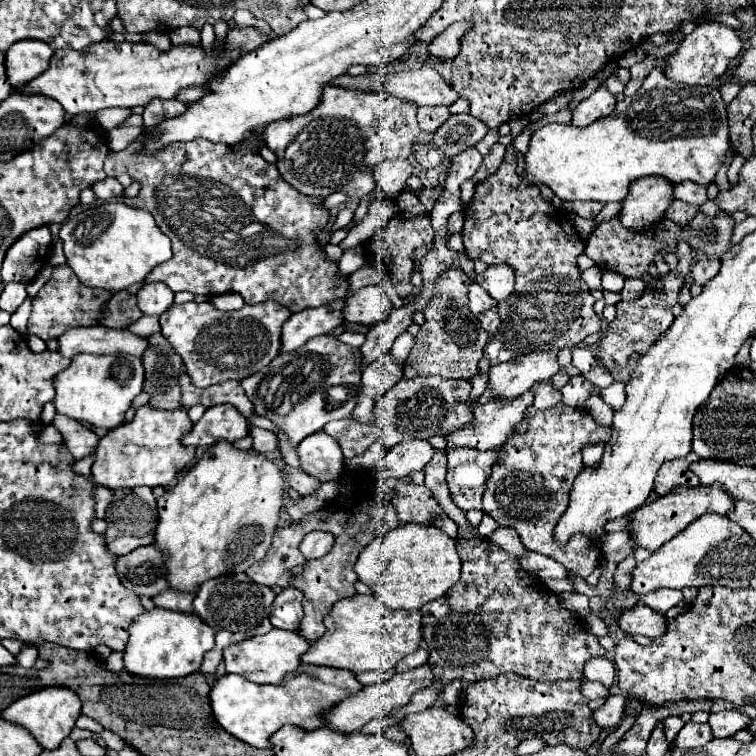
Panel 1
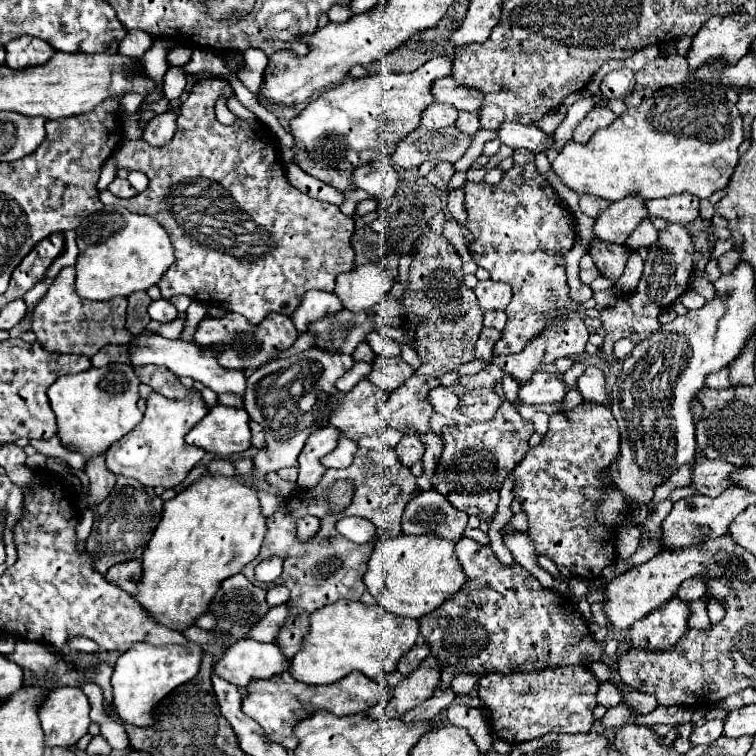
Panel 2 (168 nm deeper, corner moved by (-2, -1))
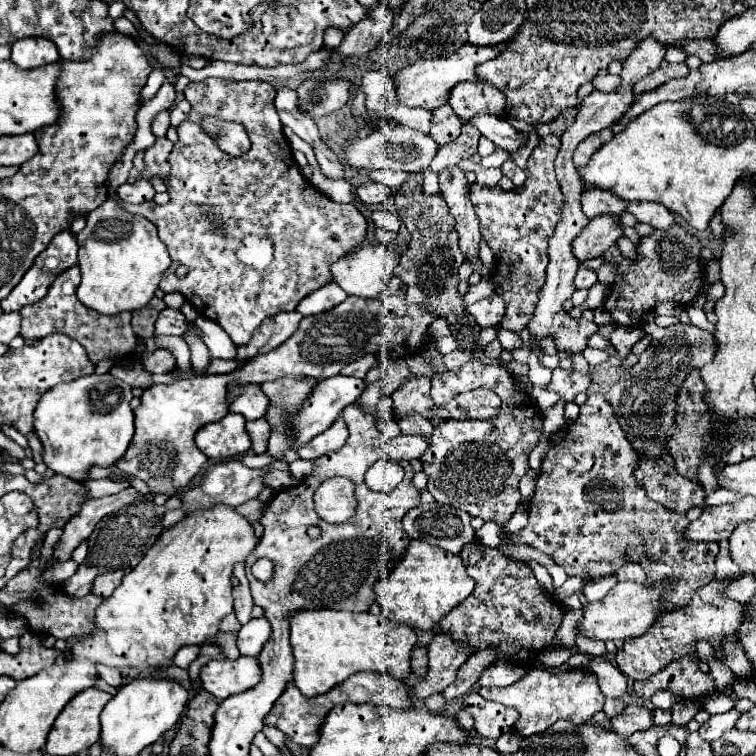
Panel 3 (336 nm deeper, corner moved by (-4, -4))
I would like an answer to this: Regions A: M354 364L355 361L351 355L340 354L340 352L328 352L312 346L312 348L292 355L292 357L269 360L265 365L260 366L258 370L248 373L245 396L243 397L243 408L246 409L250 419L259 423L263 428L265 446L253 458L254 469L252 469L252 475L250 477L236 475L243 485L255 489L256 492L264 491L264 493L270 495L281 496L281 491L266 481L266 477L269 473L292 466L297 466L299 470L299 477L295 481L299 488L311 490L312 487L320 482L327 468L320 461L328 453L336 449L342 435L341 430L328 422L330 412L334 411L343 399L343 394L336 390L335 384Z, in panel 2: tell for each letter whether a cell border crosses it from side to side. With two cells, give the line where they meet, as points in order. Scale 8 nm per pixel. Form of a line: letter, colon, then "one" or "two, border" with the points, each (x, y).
A: two, border (329, 424), (316, 429), (305, 440), (297, 455), (297, 465)

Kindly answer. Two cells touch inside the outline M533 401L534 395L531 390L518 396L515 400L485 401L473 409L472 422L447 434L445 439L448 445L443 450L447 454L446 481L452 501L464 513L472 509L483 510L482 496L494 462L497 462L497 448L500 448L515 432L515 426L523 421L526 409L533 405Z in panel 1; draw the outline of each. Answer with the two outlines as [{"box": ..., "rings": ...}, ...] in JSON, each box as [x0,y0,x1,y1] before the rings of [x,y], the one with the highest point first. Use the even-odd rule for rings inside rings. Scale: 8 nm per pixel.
[{"box":[443,390,534,455],"rings":[[[531,390],[518,396],[515,400],[498,400],[492,399],[480,403],[473,409],[473,420],[458,430],[447,434],[445,438],[448,441],[448,445],[443,450],[447,455],[455,448],[471,448],[473,450],[479,450],[482,452],[497,450],[502,444],[506,442],[511,434],[515,432],[515,426],[523,421],[524,414],[528,406],[533,405],[534,395]]]},{"box":[446,448,498,513],"rings":[[[455,448],[447,455],[446,481],[452,501],[462,509],[464,513],[476,509],[483,510],[482,496],[485,484],[493,470],[494,462],[497,462],[498,451],[490,450],[482,452],[471,448]]]}]

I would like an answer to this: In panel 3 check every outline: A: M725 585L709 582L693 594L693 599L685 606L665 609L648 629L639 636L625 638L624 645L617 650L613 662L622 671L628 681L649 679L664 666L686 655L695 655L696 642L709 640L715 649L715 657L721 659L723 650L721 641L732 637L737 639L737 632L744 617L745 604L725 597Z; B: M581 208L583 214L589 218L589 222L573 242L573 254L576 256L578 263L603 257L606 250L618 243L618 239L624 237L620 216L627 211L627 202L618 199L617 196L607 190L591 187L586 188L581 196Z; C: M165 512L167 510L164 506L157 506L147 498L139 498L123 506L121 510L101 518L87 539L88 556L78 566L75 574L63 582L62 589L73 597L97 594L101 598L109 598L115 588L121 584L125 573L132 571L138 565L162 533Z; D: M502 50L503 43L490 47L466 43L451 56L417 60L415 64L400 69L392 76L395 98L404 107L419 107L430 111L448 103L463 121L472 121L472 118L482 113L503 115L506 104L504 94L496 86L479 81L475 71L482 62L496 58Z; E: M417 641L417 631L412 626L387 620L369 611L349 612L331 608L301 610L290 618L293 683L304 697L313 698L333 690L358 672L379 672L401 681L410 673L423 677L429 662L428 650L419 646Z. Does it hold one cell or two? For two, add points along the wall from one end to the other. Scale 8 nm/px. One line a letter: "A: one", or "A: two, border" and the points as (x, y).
A: one
B: two, border (619, 216), (614, 213), (599, 213), (589, 220)
C: two, border (125, 572), (122, 569), (116, 569), (101, 573), (93, 580), (91, 593)
D: two, border (478, 81), (470, 80), (456, 83), (448, 92), (447, 102)
E: two, border (418, 645), (410, 653), (409, 665), (411, 672)

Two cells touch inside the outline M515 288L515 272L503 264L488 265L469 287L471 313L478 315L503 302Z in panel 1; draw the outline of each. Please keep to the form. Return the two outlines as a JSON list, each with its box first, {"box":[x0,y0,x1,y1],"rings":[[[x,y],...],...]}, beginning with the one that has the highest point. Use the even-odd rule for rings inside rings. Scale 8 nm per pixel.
[{"box":[475,264,515,302],"rings":[[[503,264],[488,265],[486,270],[476,276],[475,282],[494,298],[495,302],[503,302],[515,288],[515,272]]]},{"box":[468,281,497,315],"rings":[[[475,281],[470,284],[468,296],[470,310],[474,315],[485,313],[485,310],[493,309],[493,306],[497,306],[494,298],[487,294],[486,290],[479,287]]]}]

